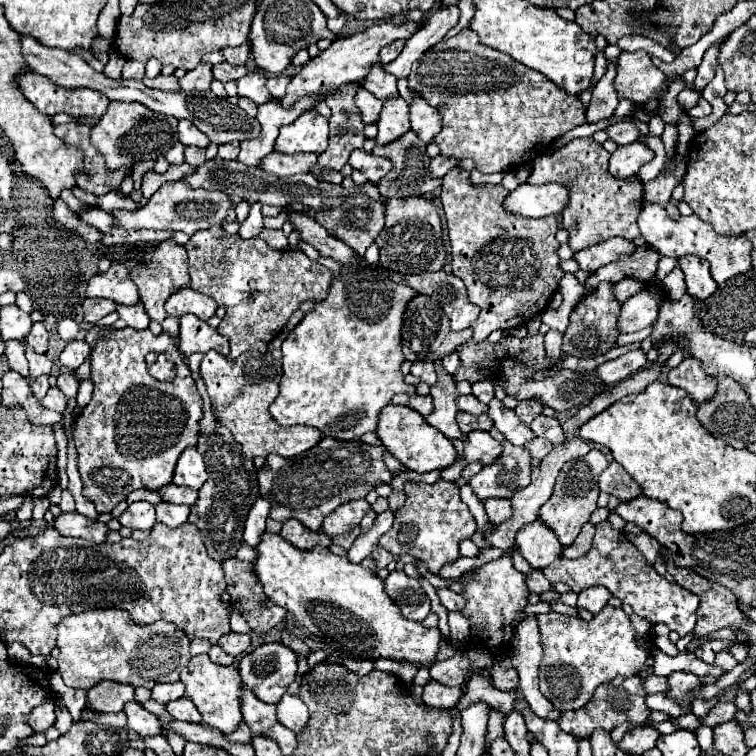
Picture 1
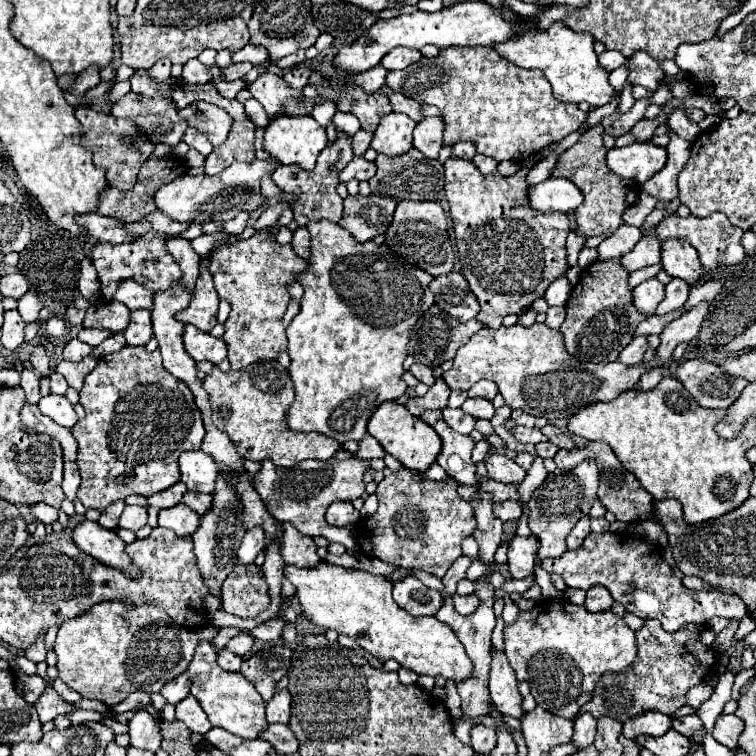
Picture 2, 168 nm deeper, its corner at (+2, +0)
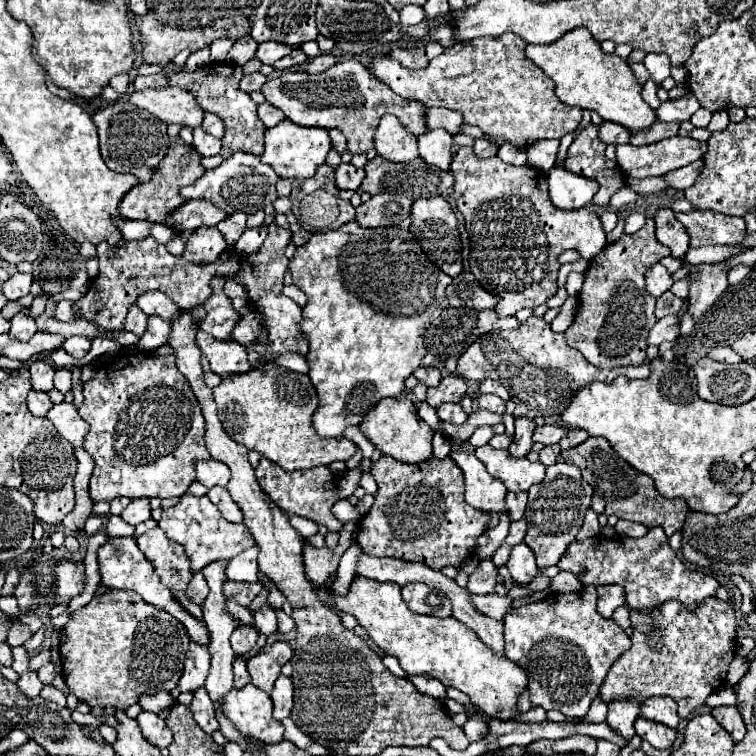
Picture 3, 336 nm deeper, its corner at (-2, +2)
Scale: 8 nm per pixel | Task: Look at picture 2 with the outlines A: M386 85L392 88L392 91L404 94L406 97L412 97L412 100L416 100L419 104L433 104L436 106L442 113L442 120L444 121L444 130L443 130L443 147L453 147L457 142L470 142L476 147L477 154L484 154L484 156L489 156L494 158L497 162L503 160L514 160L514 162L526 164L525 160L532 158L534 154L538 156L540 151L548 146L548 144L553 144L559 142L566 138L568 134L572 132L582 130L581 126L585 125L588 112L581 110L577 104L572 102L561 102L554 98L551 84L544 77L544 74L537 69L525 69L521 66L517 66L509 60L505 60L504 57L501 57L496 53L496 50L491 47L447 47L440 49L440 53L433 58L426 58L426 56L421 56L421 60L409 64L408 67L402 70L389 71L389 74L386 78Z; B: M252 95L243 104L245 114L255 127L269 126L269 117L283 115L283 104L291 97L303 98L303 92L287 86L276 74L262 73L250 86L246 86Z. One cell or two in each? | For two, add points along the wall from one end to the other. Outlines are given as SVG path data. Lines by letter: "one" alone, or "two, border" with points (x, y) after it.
A: one
B: two, border (251, 98), (254, 98), (269, 116)

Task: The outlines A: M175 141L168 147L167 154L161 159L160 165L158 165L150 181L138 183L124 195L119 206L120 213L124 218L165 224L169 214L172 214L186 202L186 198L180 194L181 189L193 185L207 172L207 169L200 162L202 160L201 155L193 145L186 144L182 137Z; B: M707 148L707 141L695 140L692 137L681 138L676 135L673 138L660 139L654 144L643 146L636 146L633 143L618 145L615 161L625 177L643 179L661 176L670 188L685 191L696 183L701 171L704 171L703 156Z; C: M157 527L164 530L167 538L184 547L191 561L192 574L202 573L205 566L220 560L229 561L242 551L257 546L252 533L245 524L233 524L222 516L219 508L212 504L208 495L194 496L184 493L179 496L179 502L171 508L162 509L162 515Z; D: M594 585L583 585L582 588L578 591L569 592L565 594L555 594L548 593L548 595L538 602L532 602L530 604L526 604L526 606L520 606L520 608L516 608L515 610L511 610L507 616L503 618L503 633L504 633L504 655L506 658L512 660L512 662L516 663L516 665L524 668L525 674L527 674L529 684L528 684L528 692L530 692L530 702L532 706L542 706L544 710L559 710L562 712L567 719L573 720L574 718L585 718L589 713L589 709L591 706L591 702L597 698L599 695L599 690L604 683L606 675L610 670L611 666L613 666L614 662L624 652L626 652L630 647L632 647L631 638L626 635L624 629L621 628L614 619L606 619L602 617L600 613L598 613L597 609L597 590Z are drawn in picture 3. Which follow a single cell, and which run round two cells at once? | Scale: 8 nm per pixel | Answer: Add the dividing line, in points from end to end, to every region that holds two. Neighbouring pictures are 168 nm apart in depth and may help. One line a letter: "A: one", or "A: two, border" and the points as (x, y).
A: one
B: two, border (702, 159), (699, 158), (687, 165), (672, 169), (663, 177)
C: one
D: one

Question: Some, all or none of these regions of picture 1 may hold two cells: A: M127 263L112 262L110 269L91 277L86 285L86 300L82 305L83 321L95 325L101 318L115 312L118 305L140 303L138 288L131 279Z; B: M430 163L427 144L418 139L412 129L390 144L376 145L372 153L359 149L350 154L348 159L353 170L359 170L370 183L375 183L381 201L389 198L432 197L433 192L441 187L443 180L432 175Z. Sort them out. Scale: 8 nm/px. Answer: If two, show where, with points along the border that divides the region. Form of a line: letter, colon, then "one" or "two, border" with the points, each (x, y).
A: two, border (87, 297), (105, 297), (118, 304)
B: two, border (370, 153), (385, 157), (390, 163), (389, 171), (375, 183)

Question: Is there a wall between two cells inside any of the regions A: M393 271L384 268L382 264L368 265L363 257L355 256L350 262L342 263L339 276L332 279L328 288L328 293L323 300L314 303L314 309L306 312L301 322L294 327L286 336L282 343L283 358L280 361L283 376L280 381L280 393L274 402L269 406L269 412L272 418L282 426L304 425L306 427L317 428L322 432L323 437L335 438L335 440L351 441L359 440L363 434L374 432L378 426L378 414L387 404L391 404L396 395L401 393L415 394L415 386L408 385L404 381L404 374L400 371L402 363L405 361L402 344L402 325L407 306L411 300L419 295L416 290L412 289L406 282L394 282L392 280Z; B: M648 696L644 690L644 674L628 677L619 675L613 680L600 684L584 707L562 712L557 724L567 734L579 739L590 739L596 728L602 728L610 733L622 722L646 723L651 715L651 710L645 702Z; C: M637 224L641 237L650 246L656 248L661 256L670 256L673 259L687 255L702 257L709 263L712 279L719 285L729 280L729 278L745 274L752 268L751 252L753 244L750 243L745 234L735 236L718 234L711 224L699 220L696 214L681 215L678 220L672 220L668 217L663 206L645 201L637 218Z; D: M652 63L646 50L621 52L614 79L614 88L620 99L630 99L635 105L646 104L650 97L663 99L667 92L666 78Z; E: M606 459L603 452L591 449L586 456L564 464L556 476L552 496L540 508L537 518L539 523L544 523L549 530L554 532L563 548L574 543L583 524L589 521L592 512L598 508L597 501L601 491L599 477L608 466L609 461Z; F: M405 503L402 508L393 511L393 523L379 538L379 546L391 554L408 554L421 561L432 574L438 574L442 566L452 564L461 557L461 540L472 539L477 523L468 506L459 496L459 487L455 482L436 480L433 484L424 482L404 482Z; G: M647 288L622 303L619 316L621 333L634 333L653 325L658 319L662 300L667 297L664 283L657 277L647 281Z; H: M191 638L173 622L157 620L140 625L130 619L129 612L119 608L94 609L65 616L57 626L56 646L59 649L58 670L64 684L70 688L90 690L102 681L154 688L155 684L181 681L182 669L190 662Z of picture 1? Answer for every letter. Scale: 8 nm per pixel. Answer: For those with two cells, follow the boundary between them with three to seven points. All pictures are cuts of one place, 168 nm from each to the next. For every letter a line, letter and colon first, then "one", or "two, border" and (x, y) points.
A: one
B: one
C: one
D: one
E: one
F: one
G: one
H: one

